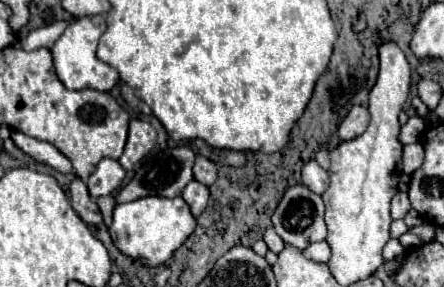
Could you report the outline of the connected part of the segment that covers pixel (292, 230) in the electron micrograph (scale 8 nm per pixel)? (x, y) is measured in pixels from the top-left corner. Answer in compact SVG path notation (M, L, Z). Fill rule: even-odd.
M291 186L273 212L271 222L285 244L305 250L311 242L321 242L327 236L323 212L325 206L319 194L305 186Z

